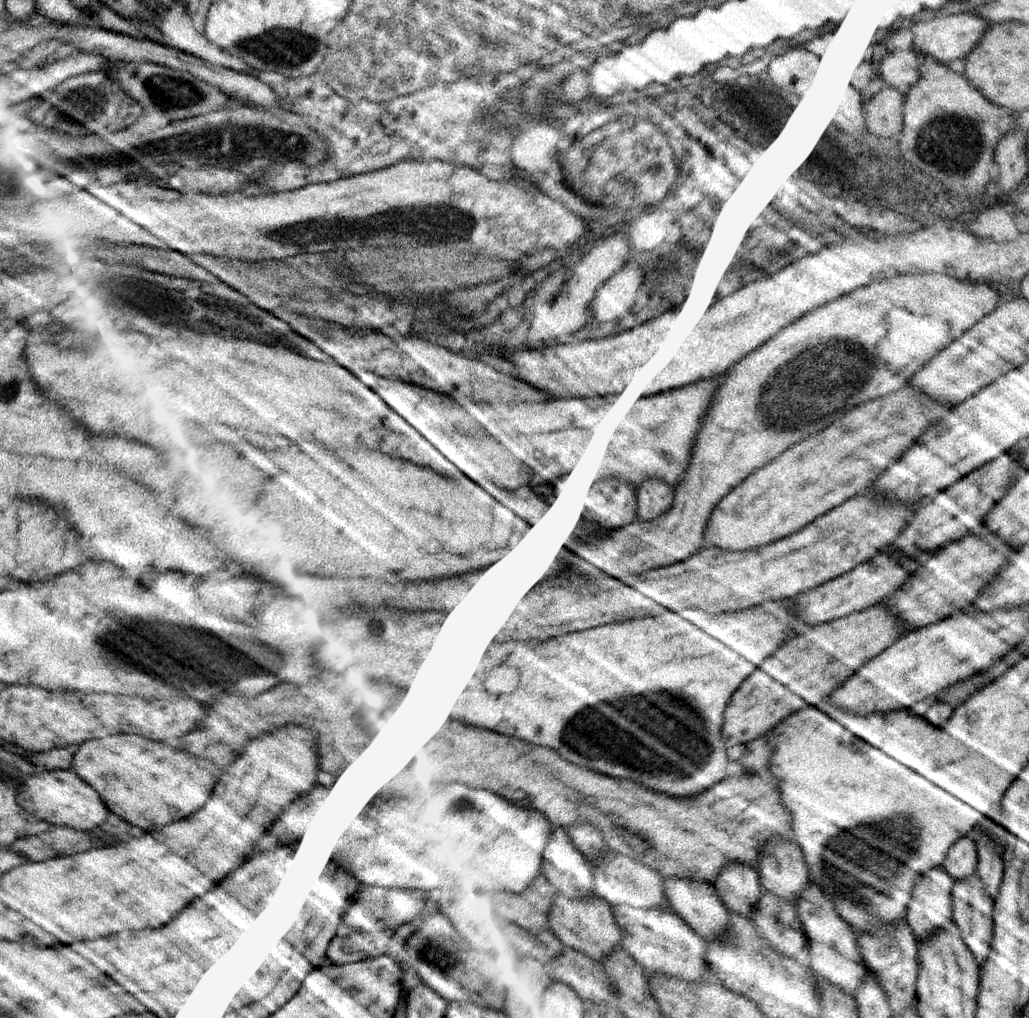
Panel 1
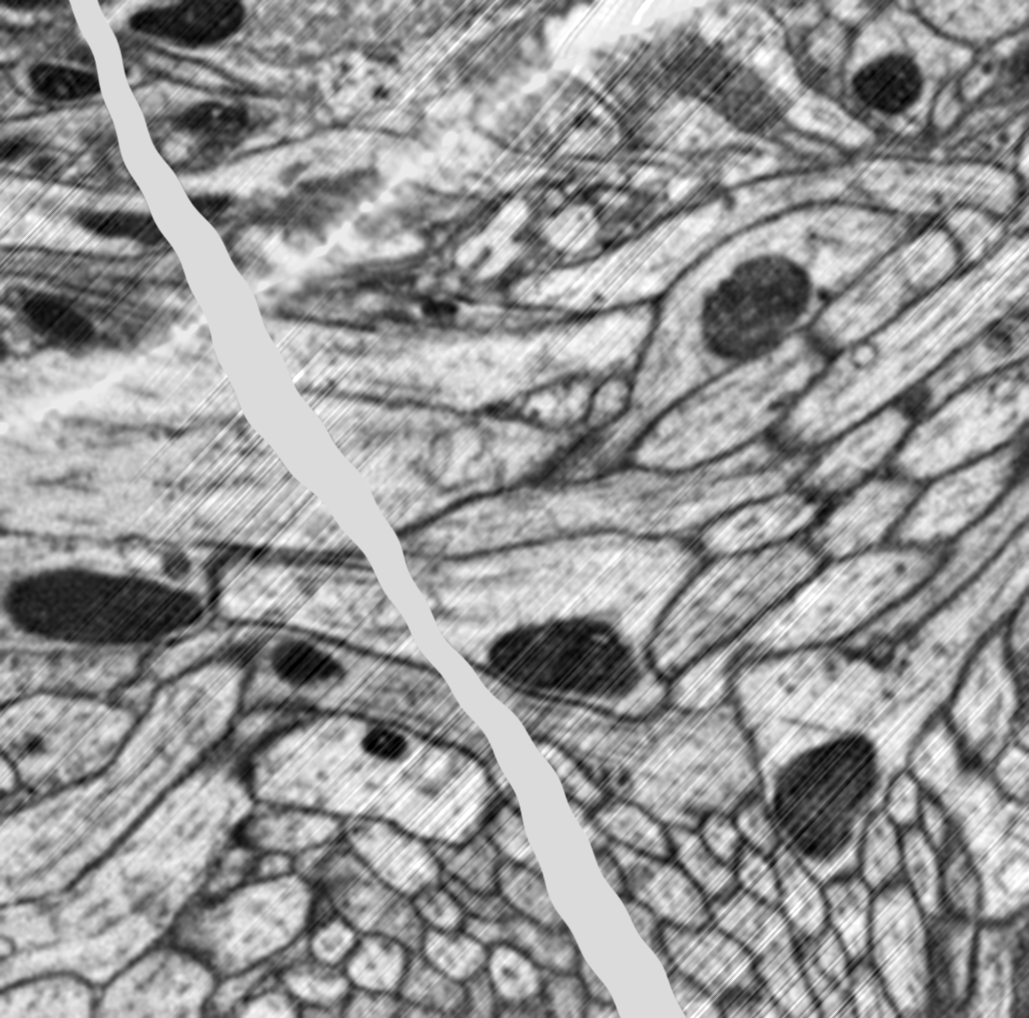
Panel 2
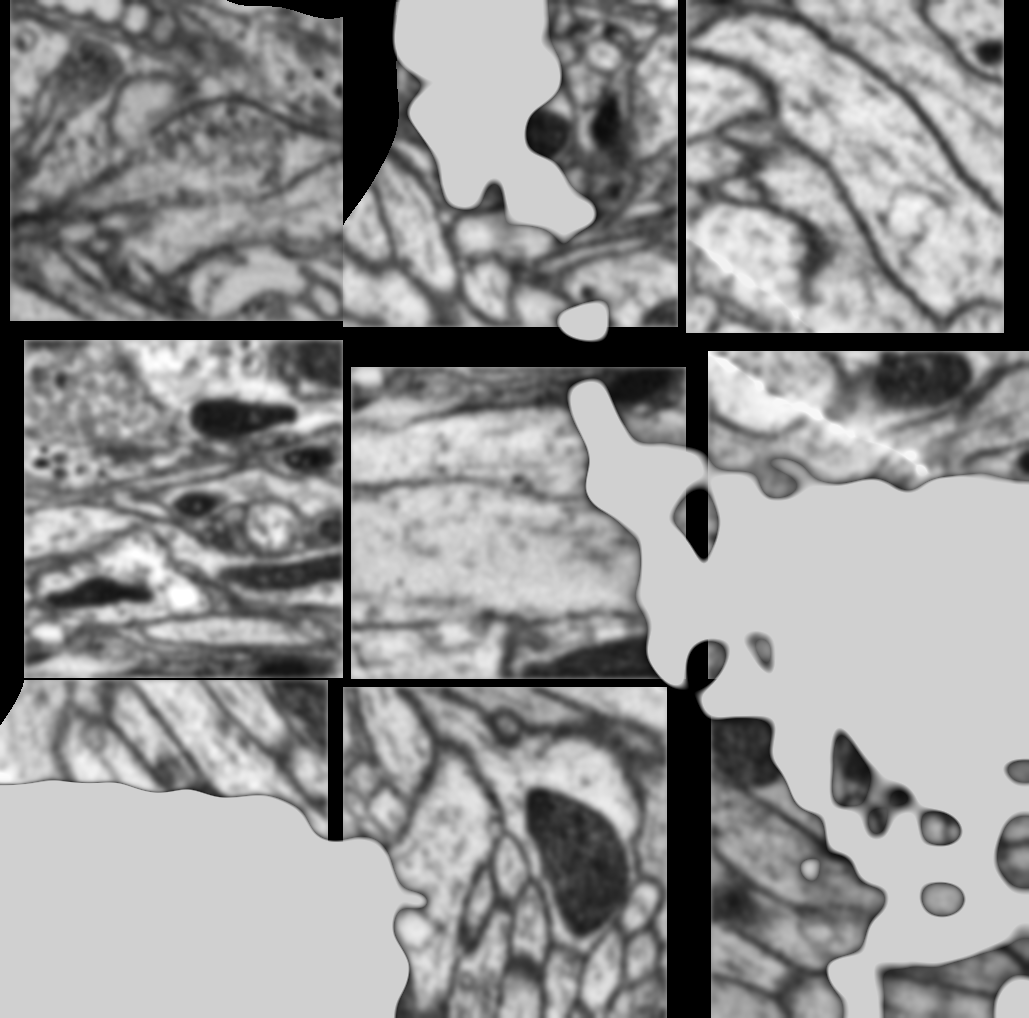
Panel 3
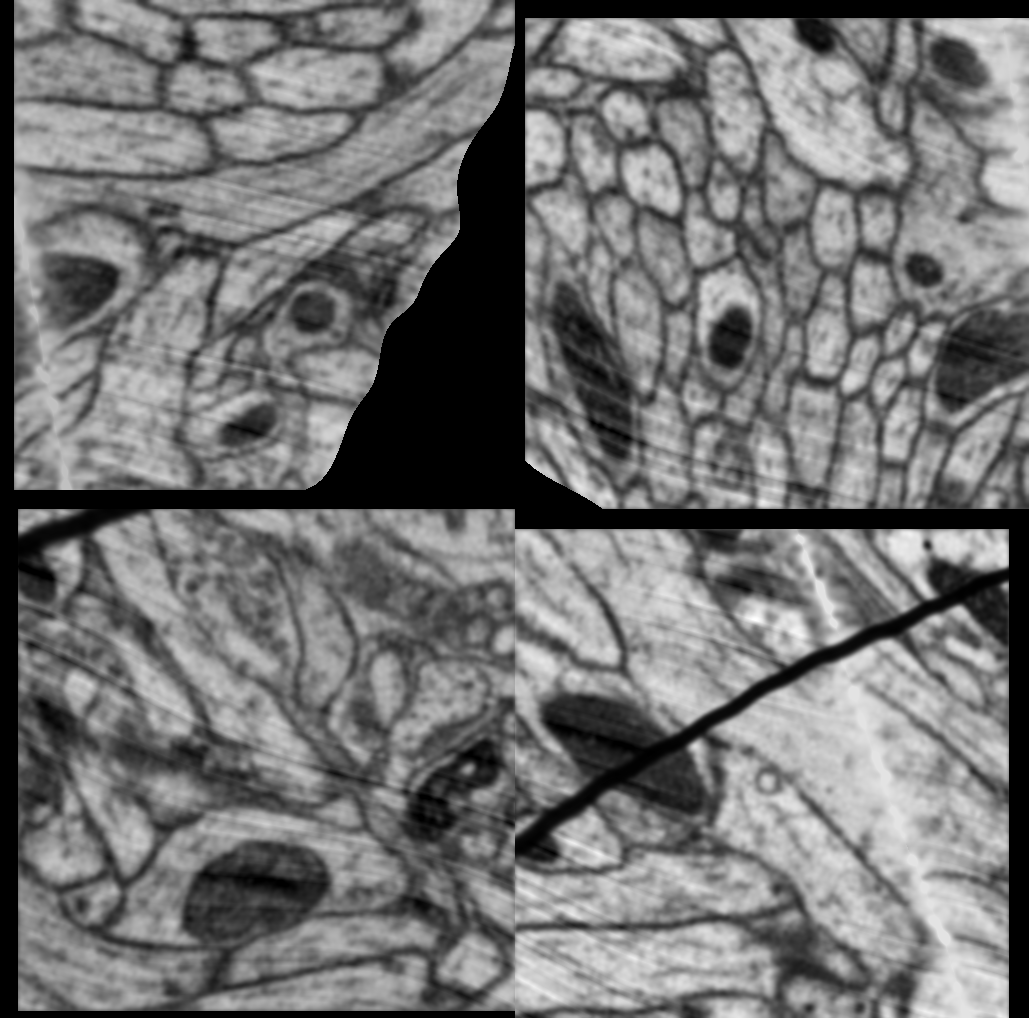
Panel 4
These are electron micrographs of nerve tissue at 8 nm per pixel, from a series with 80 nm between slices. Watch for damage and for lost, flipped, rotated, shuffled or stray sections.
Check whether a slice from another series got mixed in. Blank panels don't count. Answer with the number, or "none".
none

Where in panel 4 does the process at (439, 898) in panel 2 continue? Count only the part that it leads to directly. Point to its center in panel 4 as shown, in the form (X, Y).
(723, 195)

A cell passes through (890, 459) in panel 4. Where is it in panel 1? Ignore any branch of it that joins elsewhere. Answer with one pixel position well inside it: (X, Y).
(837, 958)

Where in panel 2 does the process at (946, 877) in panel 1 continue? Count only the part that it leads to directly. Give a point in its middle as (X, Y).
(881, 859)

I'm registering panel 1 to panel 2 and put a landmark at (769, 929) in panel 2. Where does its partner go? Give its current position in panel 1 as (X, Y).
(795, 993)

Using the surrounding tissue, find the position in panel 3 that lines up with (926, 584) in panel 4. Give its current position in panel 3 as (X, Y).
(161, 609)

